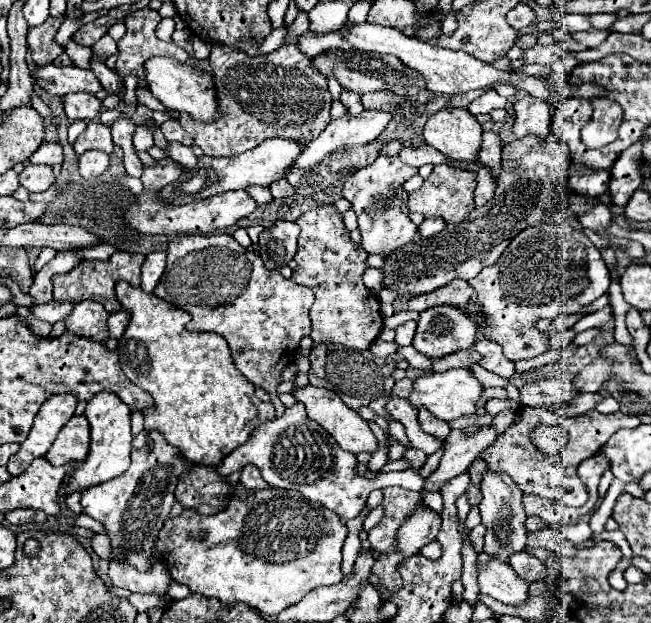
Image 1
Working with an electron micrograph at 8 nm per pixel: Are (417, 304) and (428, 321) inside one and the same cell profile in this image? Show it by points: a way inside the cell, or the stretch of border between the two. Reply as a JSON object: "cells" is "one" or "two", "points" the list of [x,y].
{"cells":"two","points":[[420,313],[436,307],[459,308],[459,311],[473,319],[477,327]]}

